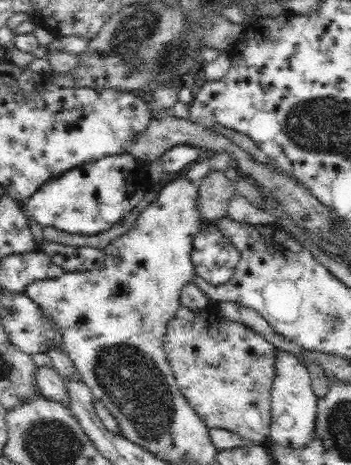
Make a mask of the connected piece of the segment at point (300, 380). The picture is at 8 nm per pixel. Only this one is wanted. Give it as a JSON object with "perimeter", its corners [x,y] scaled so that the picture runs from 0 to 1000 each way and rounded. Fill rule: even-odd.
{"perimeter":[[[786,753],[786,809],[772,845],[772,918],[766,951],[812,963],[863,966],[895,942],[906,856],[889,839],[883,798],[840,761]]]}

